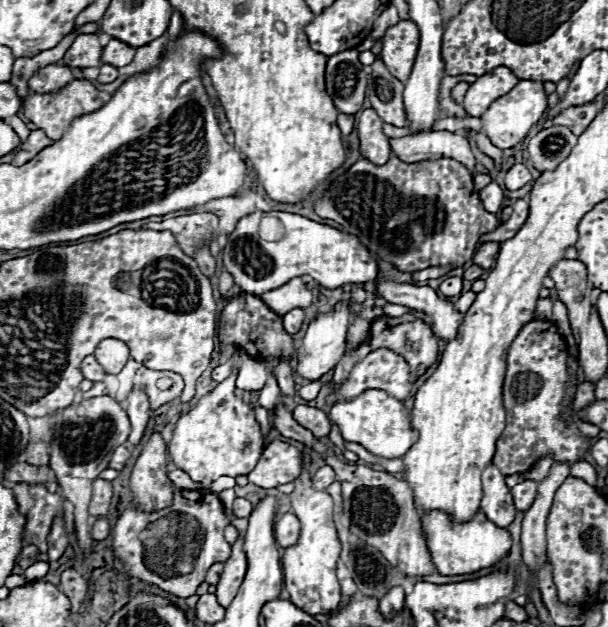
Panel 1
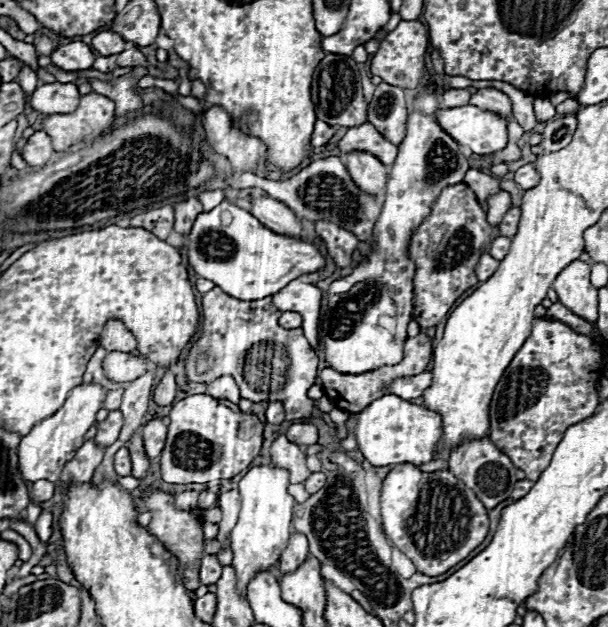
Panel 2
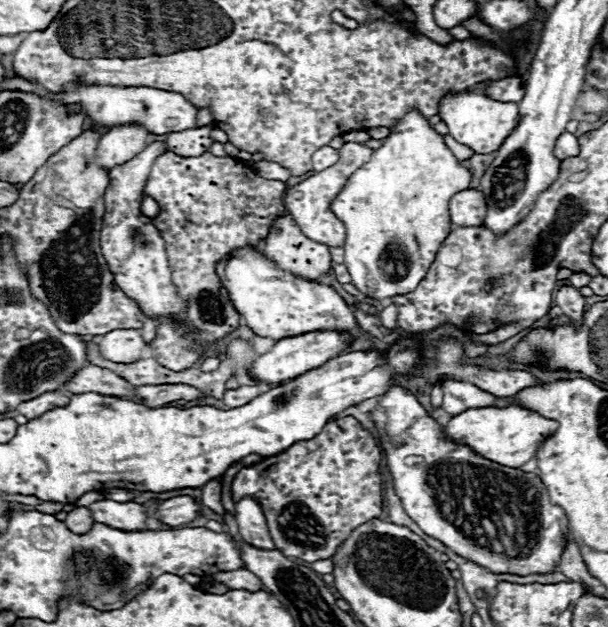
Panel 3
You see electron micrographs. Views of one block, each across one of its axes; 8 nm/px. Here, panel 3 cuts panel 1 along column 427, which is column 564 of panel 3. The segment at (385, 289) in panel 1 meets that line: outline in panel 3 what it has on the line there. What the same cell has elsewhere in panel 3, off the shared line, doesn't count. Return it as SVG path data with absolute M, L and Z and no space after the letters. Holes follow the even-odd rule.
M562 286L556 296L554 304L562 308L564 320L568 324L580 324L582 314L584 314L584 296L574 288L574 286Z

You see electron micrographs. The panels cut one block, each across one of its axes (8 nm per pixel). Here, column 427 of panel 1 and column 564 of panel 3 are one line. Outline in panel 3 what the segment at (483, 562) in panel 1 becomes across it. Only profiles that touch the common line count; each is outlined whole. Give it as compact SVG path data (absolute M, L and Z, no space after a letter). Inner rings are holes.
M396 384L388 388L372 414L386 444L382 448L386 448L394 490L406 514L424 534L494 574L554 572L564 550L568 518L560 506L550 502L548 490L536 474L498 466L468 446L448 440L422 404ZM408 456L422 458L422 462L406 464Z

